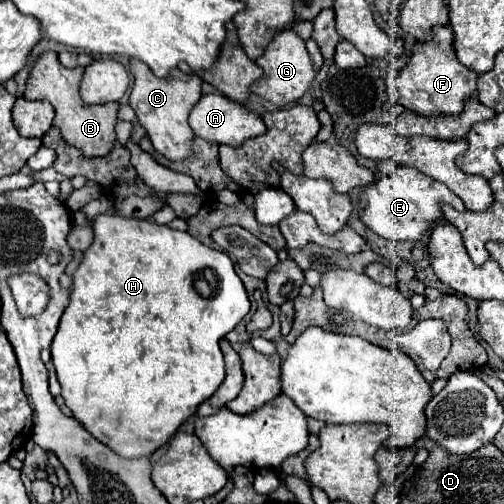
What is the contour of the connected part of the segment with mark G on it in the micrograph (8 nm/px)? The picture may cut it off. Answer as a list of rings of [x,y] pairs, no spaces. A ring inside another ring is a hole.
[[[282,30],[278,32],[270,46],[264,50],[264,54],[256,60],[256,64],[262,68],[264,76],[252,84],[252,92],[272,104],[276,104],[278,108],[284,108],[286,104],[292,104],[296,100],[302,98],[302,94],[306,94],[316,78],[316,72],[312,68],[312,60],[310,54],[306,50],[304,40],[294,34],[292,30]]]

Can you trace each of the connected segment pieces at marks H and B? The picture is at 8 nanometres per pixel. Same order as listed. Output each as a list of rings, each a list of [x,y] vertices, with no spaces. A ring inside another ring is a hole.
[[[96,216],[94,220],[94,244],[84,252],[84,260],[74,272],[74,284],[72,284],[72,300],[68,308],[64,310],[60,318],[58,332],[52,340],[52,362],[58,374],[58,380],[62,384],[62,398],[64,404],[72,410],[74,418],[82,422],[82,426],[92,434],[100,436],[98,440],[106,444],[110,450],[114,450],[122,458],[140,458],[140,456],[150,456],[158,448],[162,448],[170,436],[180,428],[182,422],[186,422],[198,406],[208,400],[216,388],[224,380],[224,358],[220,352],[220,338],[224,338],[230,330],[236,328],[236,324],[248,314],[250,310],[250,300],[246,296],[244,284],[234,272],[232,260],[216,248],[204,246],[200,240],[192,238],[188,232],[178,232],[170,230],[168,226],[160,226],[150,220],[134,220],[134,218],[124,218],[124,216]]]
[[[48,50],[44,52],[40,58],[36,58],[30,76],[26,80],[26,90],[24,90],[24,98],[26,100],[38,100],[38,98],[46,98],[54,110],[54,126],[60,128],[62,136],[66,142],[70,142],[72,146],[76,146],[78,150],[82,150],[88,158],[94,156],[104,156],[106,152],[112,150],[114,144],[114,124],[116,120],[116,112],[118,112],[118,104],[106,104],[106,106],[88,106],[82,102],[80,94],[78,94],[78,86],[80,86],[80,78],[84,74],[82,66],[76,68],[66,68],[58,62],[58,54]]]

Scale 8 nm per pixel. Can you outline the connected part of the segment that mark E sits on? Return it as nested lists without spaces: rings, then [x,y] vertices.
[[[380,160],[378,180],[358,192],[360,220],[378,236],[388,240],[420,240],[432,224],[442,218],[442,202],[454,206],[456,210],[464,210],[464,204],[442,182],[428,178],[410,166],[400,166],[394,160]]]

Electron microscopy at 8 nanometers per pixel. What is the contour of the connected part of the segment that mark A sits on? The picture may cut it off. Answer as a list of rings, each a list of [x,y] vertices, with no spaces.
[[[204,94],[198,100],[198,104],[192,108],[188,122],[190,122],[190,126],[194,126],[196,136],[216,142],[216,144],[228,144],[228,146],[240,146],[244,140],[266,132],[266,126],[256,112],[252,112],[250,108],[246,108],[222,94]]]

